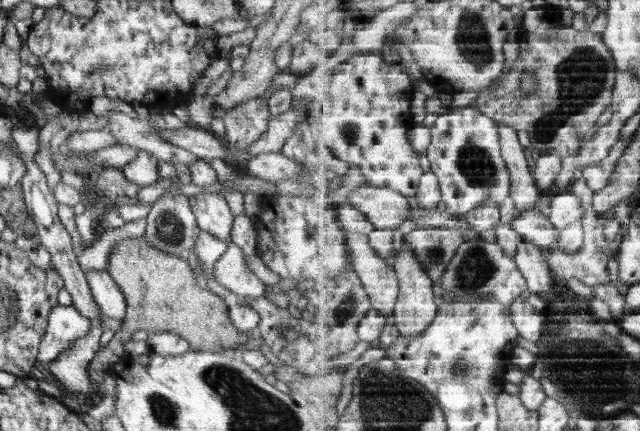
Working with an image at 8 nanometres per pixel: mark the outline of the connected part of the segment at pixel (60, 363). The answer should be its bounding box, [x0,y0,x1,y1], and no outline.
[49,325,101,394]

